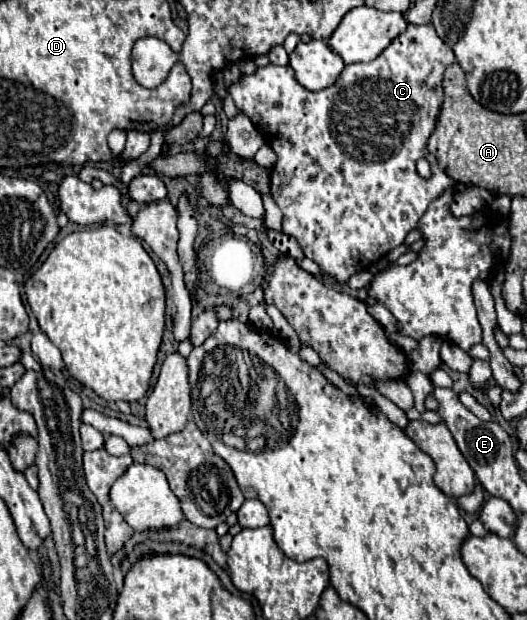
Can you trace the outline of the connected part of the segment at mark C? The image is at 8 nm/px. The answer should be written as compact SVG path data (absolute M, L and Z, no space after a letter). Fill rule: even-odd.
M407 23L407 29L377 59L347 65L337 83L327 89L309 91L297 83L289 65L277 67L273 63L251 75L241 73L239 81L231 83L229 95L237 111L251 119L277 155L271 171L271 195L283 213L283 231L293 235L305 257L313 259L321 273L333 277L335 283L347 283L351 275L385 259L417 227L429 203L455 187L455 181L437 167L435 157L427 151L427 139L437 125L443 103L443 73L451 63L455 63L455 55L437 37L431 23ZM421 157L431 165L429 179L419 177L415 169Z

